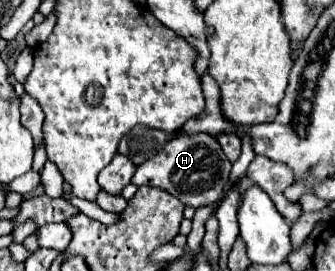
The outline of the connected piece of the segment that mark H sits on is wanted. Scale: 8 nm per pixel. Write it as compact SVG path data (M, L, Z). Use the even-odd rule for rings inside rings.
M176 133L162 151L158 151L150 161L144 161L138 165L132 183L134 185L152 185L166 189L174 197L178 197L184 205L192 207L204 207L210 203L216 203L224 191L224 185L228 181L232 163L228 157L222 153L222 147L216 137L208 133L196 133L196 135L186 135L186 133Z

